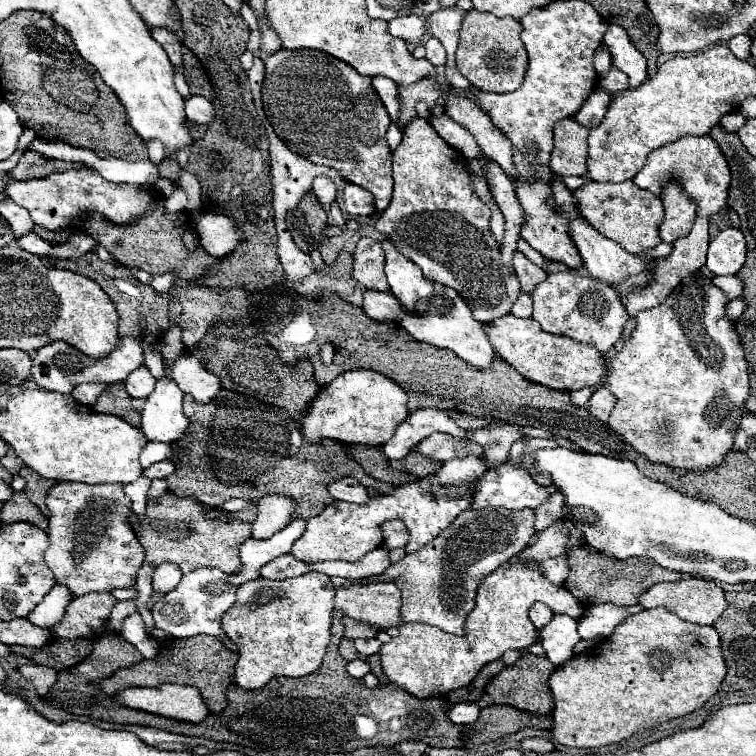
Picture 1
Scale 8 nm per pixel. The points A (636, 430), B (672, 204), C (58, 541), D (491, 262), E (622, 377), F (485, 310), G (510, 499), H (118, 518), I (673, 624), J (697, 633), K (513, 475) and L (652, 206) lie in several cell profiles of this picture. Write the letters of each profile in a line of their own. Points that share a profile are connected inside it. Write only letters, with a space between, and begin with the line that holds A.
A E
B
C H
D F
G K
I J
L

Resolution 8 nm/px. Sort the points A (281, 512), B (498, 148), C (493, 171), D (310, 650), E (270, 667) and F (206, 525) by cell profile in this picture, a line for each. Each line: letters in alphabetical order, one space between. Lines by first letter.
A
B
C
D E
F

